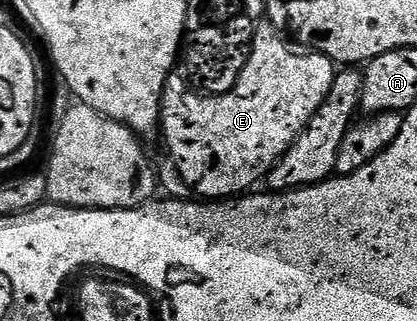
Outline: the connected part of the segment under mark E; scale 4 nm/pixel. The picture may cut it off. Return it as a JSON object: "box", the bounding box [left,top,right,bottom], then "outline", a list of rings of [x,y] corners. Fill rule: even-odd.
{"box":[161,23,335,202],"outline":[[[260,23],[255,29],[251,56],[234,90],[224,96],[204,96],[192,90],[179,74],[167,80],[161,133],[180,178],[196,192],[196,197],[219,202],[250,193],[254,189],[251,187],[258,180],[260,183],[295,145],[313,114],[326,102],[335,81],[335,61],[310,50],[294,52],[290,46],[270,23]]]}

